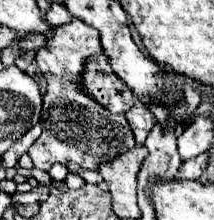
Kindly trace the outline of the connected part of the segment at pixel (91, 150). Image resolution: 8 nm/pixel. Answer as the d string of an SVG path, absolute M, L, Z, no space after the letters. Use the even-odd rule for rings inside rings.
M73 18L69 24L55 26L47 38L47 44L37 50L35 62L47 80L47 94L43 96L41 110L43 132L29 148L29 156L35 168L47 172L55 162L65 164L73 160L85 170L97 170L99 164L113 160L135 146L133 132L125 120L125 114L107 112L83 92L83 64L89 56L101 52L103 48L99 44L99 32L95 32L95 28L79 18Z

